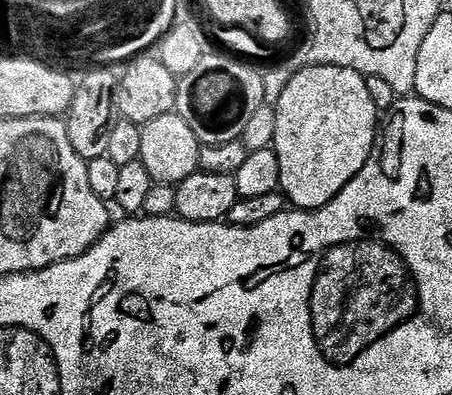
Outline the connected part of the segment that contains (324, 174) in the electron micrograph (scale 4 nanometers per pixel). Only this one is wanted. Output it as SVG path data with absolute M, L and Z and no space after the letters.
M305 64L303 68L300 70L297 68L293 72L292 77L282 91L282 95L274 102L276 114L278 115L278 124L274 130L272 148L275 149L278 155L278 171L280 172L279 192L284 194L289 206L295 207L300 211L311 211L313 209L321 209L323 205L330 203L330 199L334 199L342 191L342 187L346 187L346 183L350 183L350 179L354 179L354 175L358 175L358 171L362 171L362 167L366 167L366 163L370 159L373 149L376 148L378 140L378 121L376 125L378 110L374 107L374 99L370 99L368 82L362 74L355 73L354 70L347 69L346 67L334 67L333 65Z

